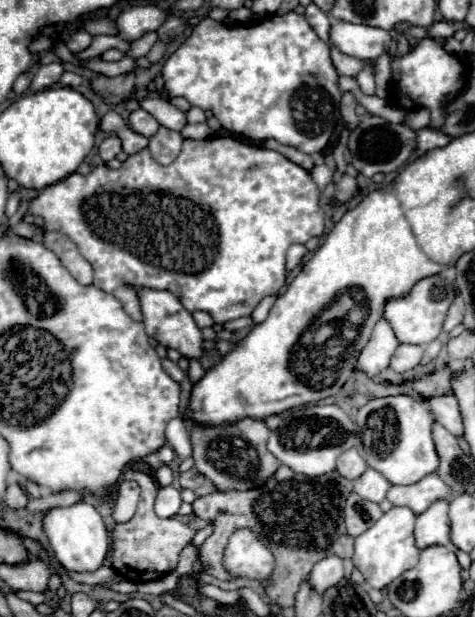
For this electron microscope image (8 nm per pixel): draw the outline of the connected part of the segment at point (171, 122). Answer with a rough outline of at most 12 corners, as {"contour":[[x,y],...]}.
{"contour":[[149,98],[141,108],[169,130],[183,130],[185,112],[165,98]]}

